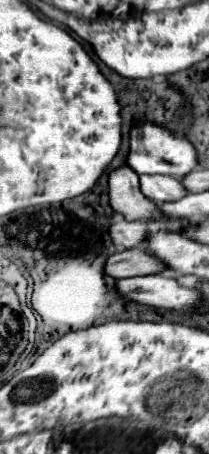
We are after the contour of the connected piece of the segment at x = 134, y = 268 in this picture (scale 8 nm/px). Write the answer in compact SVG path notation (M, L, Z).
M142 247L138 249L126 249L122 253L114 253L108 257L104 273L120 279L120 277L136 277L136 275L150 275L150 273L160 273L164 267L152 259L152 255L146 255Z

